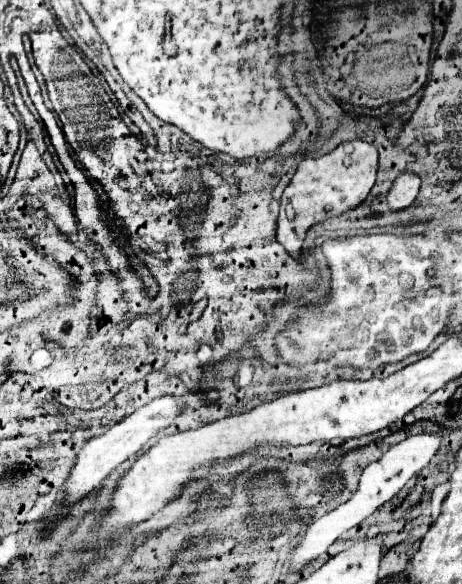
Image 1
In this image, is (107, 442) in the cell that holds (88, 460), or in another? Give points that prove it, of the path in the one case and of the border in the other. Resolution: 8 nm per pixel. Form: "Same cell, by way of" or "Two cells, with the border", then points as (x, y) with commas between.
Same cell, by way of (97, 451)

